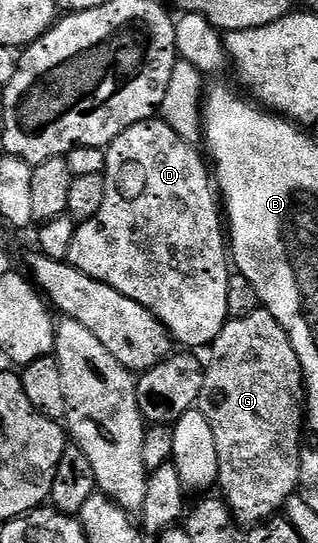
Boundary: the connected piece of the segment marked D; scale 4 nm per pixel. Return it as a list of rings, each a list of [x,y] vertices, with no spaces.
[[[162,117],[140,121],[136,125],[124,129],[124,133],[120,133],[120,137],[112,140],[110,146],[105,148],[106,192],[104,193],[104,205],[100,205],[100,213],[96,213],[96,217],[78,224],[68,260],[73,267],[80,269],[80,273],[84,273],[88,277],[116,289],[116,293],[124,293],[124,297],[132,297],[132,301],[144,305],[144,309],[151,311],[170,330],[170,336],[175,344],[182,346],[183,343],[186,346],[183,348],[186,349],[209,348],[220,337],[227,319],[230,318],[228,313],[228,281],[232,274],[232,259],[228,254],[228,231],[224,226],[224,211],[220,206],[220,195],[216,190],[216,183],[212,178],[212,171],[207,160],[204,155],[204,160],[202,160],[201,153],[192,144],[190,139],[180,137],[180,133],[176,129],[172,129]]]

